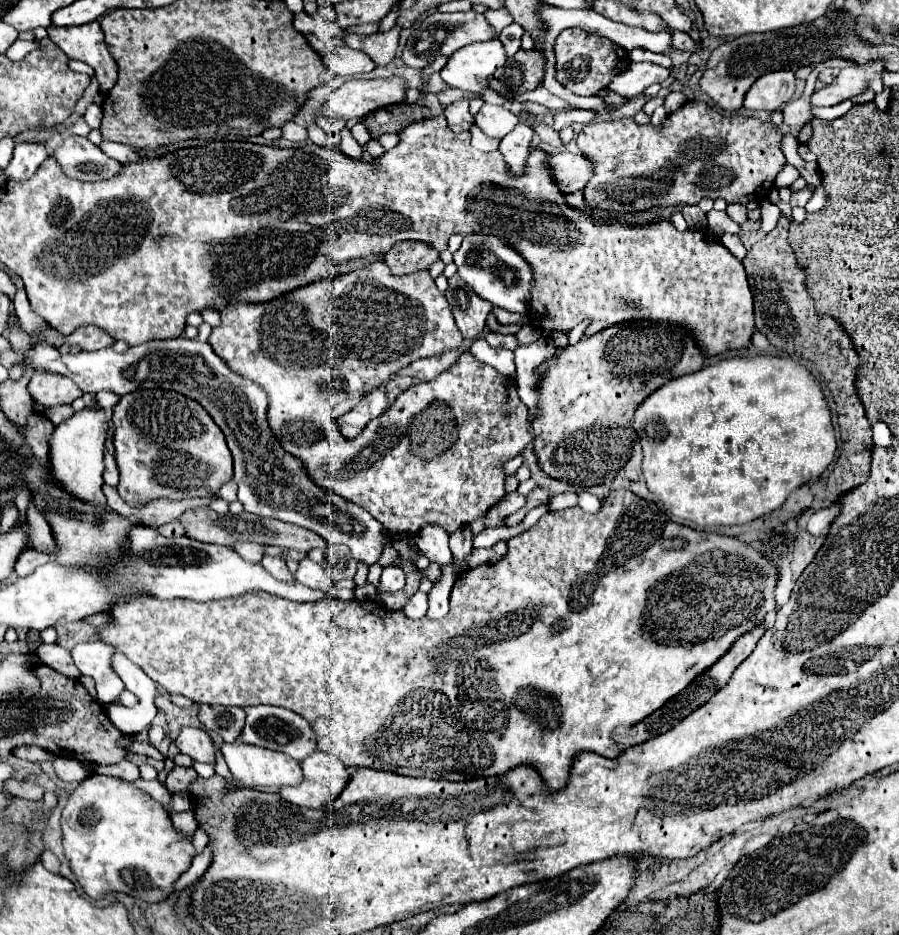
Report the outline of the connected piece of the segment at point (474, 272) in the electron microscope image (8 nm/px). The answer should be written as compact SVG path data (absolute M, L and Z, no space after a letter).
M469 234L463 238L461 248L453 254L453 262L457 264L457 274L481 298L485 298L493 306L505 308L509 312L527 315L531 300L533 270L513 246L507 246L507 242L503 242L501 238L495 238L495 236Z

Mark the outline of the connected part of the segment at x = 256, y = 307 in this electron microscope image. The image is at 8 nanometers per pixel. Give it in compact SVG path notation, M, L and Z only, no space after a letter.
M379 256L379 258L369 260L367 264L351 270L351 272L345 272L345 274L333 276L333 278L325 278L325 280L319 280L319 282L311 282L309 286L295 288L295 290L283 294L281 298L263 302L263 304L247 304L247 302L227 304L219 310L219 314L221 314L221 326L213 328L213 332L209 336L209 344L213 346L215 354L227 362L227 366L233 372L239 372L239 376L245 376L245 378L261 384L267 390L267 394L269 394L269 422L271 422L271 428L273 428L277 440L281 442L281 446L287 452L291 452L293 456L297 456L299 460L303 460L303 464L305 464L305 468L307 468L307 472L309 472L309 476L313 478L315 484L319 484L321 488L333 490L335 494L343 496L345 500L349 500L353 504L363 506L377 522L381 522L387 528L387 532L391 532L391 534L403 534L403 532L405 534L417 534L427 524L437 524L437 526L445 528L447 534L453 534L461 526L467 526L467 524L475 522L477 518L485 516L487 510L491 506L495 506L507 494L505 492L507 474L503 472L503 464L507 460L515 458L517 454L521 454L523 448L531 442L529 426L527 426L529 424L529 412L527 412L527 406L523 406L523 402L519 400L515 382L511 378L499 374L495 368L479 362L469 350L461 352L459 358L455 360L455 364L449 370L441 372L431 382L419 384L417 388L409 388L409 390L401 392L395 398L395 402L387 408L387 412L383 412L379 418L373 418L363 428L363 432L359 436L355 436L353 440L345 438L339 432L337 420L343 414L347 414L365 394L375 390L379 384L387 382L389 374L395 374L397 370L409 366L411 362L415 362L419 358L429 358L429 356L435 356L435 352L441 354L443 350L451 350L451 348L461 346L463 336L459 334L459 328L455 326L451 306L449 306L447 298L437 290L435 282L433 282L433 278L427 270L407 274L407 276L395 276L387 268L385 260Z

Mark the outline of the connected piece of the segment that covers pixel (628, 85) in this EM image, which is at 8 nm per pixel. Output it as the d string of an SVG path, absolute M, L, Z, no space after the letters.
M633 62L633 64L629 64L627 70L623 70L623 74L613 78L613 82L607 86L607 90L615 92L619 96L625 96L625 98L635 98L647 86L651 86L655 82L661 84L667 78L669 78L667 68L661 68L651 62Z

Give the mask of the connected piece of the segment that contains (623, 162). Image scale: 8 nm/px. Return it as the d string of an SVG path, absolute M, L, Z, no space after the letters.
M695 100L667 114L661 126L639 126L633 118L591 122L577 136L581 154L593 164L593 176L583 188L585 206L617 220L631 212L697 204L701 198L723 198L727 204L761 200L783 170L781 138L771 122L721 114Z

